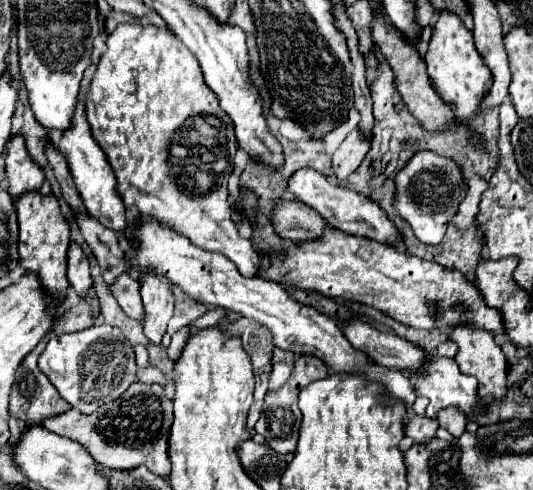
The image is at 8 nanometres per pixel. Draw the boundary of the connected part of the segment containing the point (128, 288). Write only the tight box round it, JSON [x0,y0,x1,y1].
[112,274,144,322]

